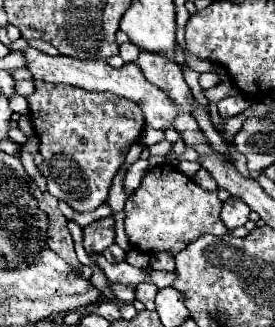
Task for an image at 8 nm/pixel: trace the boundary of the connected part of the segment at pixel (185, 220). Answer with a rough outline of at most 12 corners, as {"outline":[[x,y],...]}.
{"outline":[[176,167],[150,169],[126,199],[142,253],[228,233],[218,191]]}

